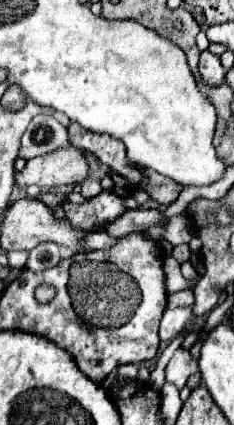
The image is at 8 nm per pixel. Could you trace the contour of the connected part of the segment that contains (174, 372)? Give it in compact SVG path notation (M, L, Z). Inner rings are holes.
M178 348L166 366L166 382L172 382L178 390L182 390L188 376L196 372L198 372L198 360L192 358L190 350Z

